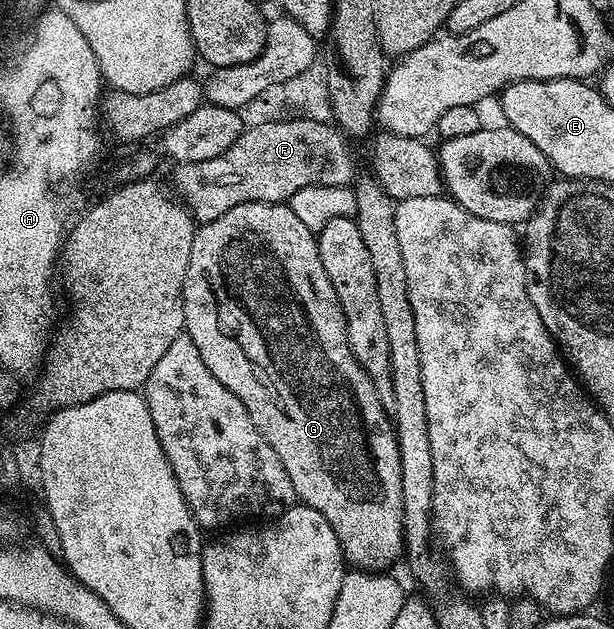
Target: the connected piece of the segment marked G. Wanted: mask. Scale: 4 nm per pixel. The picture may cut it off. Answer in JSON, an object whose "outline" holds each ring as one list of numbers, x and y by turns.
{"outline":[[288,202,284,203,244,203,243,205,235,205,235,209,227,209,227,213,223,213,223,217,215,217,215,221,200,224,194,230,193,240,191,241,191,261,187,261,187,277,183,285,183,309,185,310,185,330,184,334,191,337,191,341,195,341,195,349,199,349,199,357,203,357,203,365,207,365,207,369,211,369,211,373,219,380,223,381,223,385,227,385,227,389,231,389,231,393,235,393,235,397,239,397,239,401,243,401,243,405,247,409,247,413,251,417,251,421,255,421,255,425,259,429,259,433,263,433,263,437,267,441,267,445,271,445,271,449,275,449,275,453,279,453,279,461,283,461,283,469,287,469,287,477,291,477,291,485,295,485,295,493,298,500,304,506,315,509,319,513,323,513,323,517,327,517,327,525,331,525,331,529,335,531,335,537,341,546,341,553,345,556,345,562,350,568,361,572,381,573,396,561,402,558,405,550,405,530,403,529,403,485,401,484,401,470,399,469,399,449,397,448,397,433,393,430,390,416,387,414,387,407,383,404,382,396,377,394,375,385,371,381,371,377,359,365,359,361,351,353,349,342,347,341,347,329,345,328,345,318,343,317,343,309,339,305,339,297,335,297,335,289,331,289,331,277,327,277,327,269,323,269,323,261,319,257,319,245,315,232,307,229,307,225,303,225,303,221,299,221,299,217,295,217,295,213,290,209]]}

